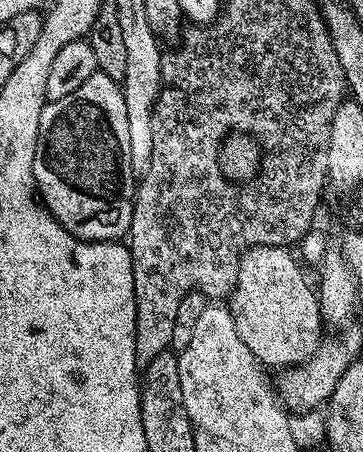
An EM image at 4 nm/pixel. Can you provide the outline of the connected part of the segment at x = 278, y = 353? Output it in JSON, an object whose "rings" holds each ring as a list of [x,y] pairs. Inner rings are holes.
{"rings":[[[252,246],[242,251],[238,260],[238,279],[233,294],[228,298],[228,309],[234,317],[236,332],[240,332],[240,340],[248,344],[252,356],[256,356],[263,367],[278,366],[289,368],[307,362],[317,352],[324,341],[324,323],[322,309],[313,285],[306,283],[306,274],[298,267],[291,251],[284,246]]]}

